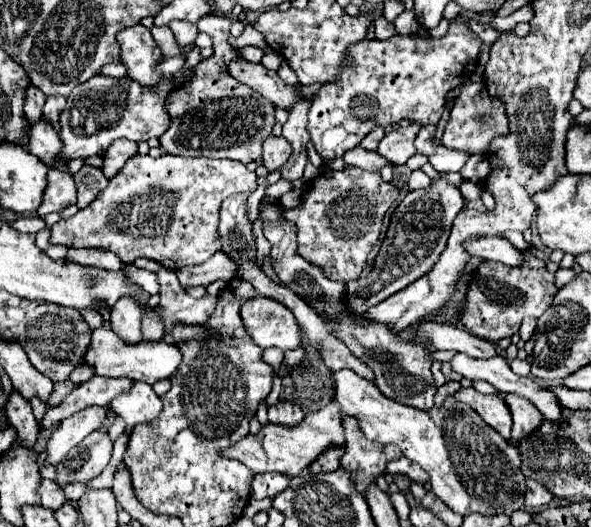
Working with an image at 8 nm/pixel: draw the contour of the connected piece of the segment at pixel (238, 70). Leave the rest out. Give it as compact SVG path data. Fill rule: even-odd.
M243 59L231 61L227 65L229 75L233 75L237 81L253 87L257 93L261 93L265 99L269 99L273 105L289 111L289 107L293 105L293 99L297 99L299 93L303 95L315 95L319 91L317 85L311 87L291 87L285 85L277 71L269 71L265 69L261 63L249 63Z

